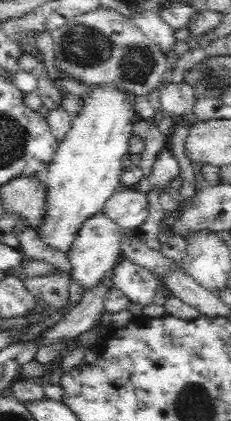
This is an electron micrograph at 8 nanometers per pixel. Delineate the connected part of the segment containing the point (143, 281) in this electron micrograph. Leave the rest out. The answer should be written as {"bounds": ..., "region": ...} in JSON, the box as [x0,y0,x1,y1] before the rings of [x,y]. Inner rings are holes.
{"bounds":[110,257,160,304],"region":[[[121,257],[111,272],[110,286],[121,290],[131,302],[152,304],[160,282],[152,270]]]}

